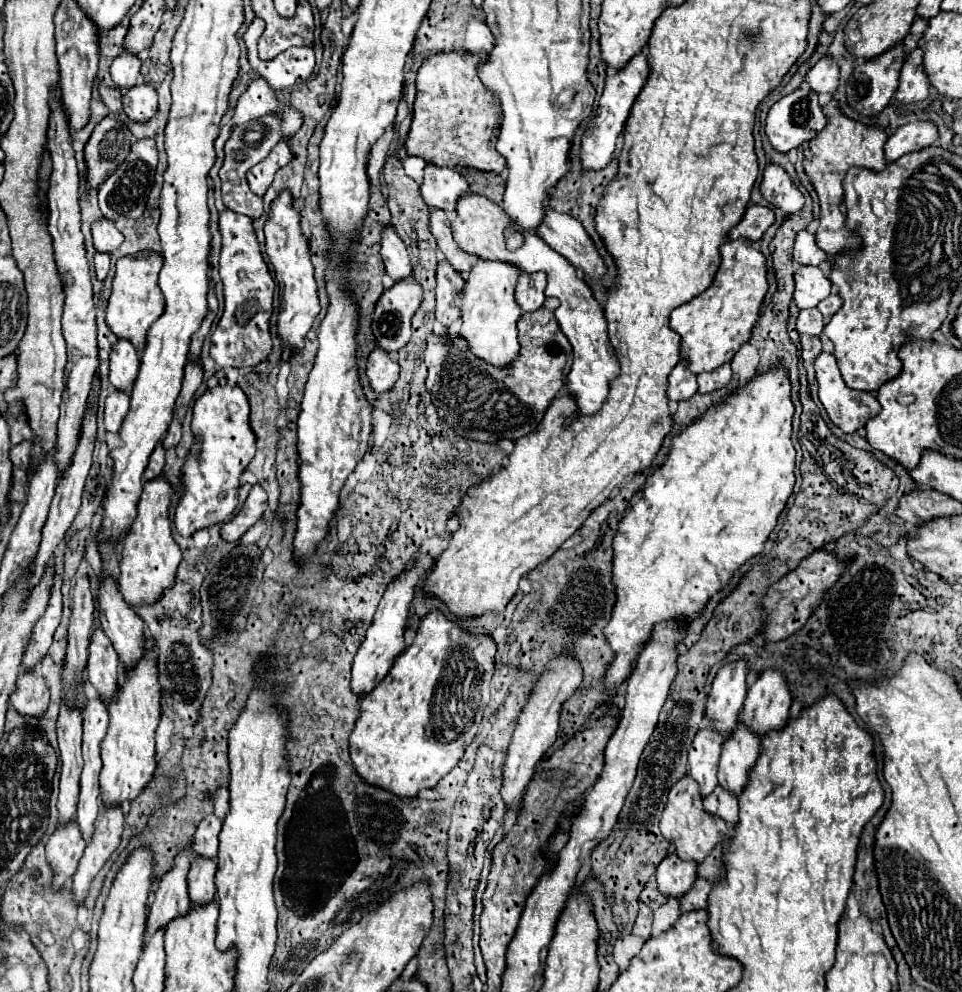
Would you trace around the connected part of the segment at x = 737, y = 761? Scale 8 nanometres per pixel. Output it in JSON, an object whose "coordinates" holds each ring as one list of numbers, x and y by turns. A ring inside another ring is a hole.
{"coordinates":[[739,721,735,733,731,733,731,737,723,743,719,761,719,785,737,797,747,785,759,751,761,739,755,737,755,733,751,733,743,721]]}

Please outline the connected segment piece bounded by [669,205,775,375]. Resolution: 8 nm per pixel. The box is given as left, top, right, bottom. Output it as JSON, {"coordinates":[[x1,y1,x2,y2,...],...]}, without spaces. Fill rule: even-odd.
{"coordinates":[[749,205,743,219,727,233,727,239,747,241,725,241,719,247,721,265,713,277,709,289,677,307,669,315,669,327,681,335,681,359,693,375,713,371,723,363,729,363,743,343,749,341,751,329,759,317,763,297,767,293,767,267,765,257,753,245,773,225,775,215,769,207]]}

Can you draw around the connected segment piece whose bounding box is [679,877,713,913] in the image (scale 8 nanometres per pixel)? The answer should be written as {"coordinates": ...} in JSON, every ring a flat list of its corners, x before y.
{"coordinates":[[697,879,691,893,683,895,683,899,679,899,681,903,681,911,695,911,695,909,707,909,709,903,709,893,713,889,713,883,707,879]]}

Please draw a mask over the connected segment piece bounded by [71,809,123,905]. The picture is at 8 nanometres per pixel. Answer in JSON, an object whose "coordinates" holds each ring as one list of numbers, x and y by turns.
{"coordinates":[[101,809,99,821,95,821,95,837,87,845,85,855,79,863,77,873,73,875,73,897,81,905,89,893,91,881,101,871,105,861,117,851,123,833,123,813,121,809]]}

